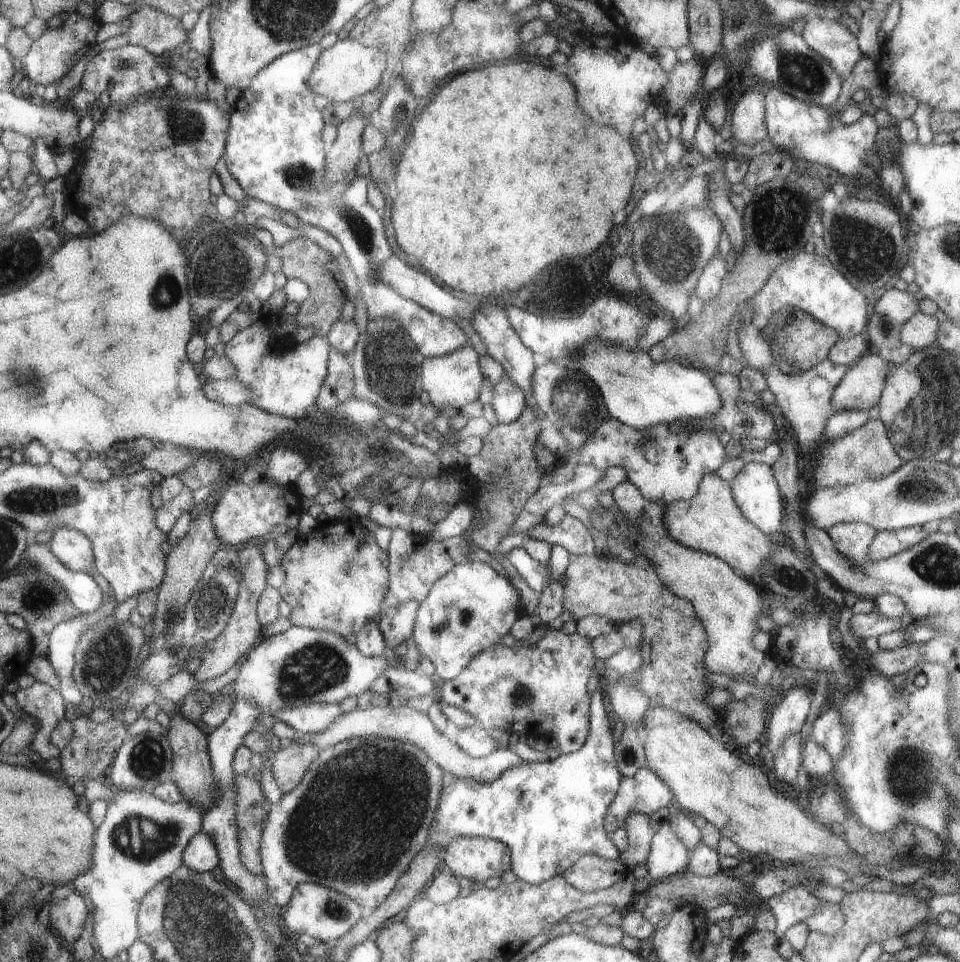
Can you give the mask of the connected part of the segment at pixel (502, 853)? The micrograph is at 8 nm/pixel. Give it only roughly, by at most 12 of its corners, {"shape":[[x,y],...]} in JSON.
{"shape":[[459,836],[442,868],[485,882],[509,868],[496,840]]}

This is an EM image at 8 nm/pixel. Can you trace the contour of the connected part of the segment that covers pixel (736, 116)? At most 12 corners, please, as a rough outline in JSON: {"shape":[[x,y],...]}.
{"shape":[[747,90],[731,110],[731,137],[765,142],[763,94]]}

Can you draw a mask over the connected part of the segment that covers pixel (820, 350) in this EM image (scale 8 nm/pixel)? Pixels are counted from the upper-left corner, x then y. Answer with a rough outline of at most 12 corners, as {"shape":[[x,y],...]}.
{"shape":[[783,306],[761,334],[775,368],[798,373],[839,338],[802,310]]}

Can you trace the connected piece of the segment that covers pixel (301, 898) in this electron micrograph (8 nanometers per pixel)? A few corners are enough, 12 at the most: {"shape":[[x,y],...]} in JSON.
{"shape":[[303,883],[285,908],[287,933],[333,945],[364,915],[353,898]]}

